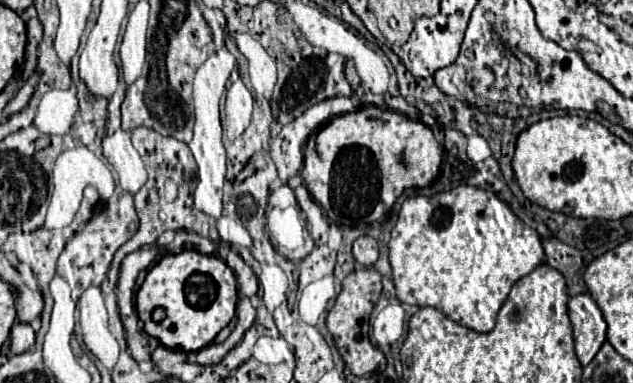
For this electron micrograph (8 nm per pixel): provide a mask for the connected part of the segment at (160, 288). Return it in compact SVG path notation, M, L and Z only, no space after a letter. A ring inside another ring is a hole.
M195 249L181 251L177 255L167 255L161 261L157 261L143 285L137 291L137 313L139 319L145 323L145 331L155 337L161 345L169 349L179 349L179 351L199 351L201 347L209 345L215 335L227 327L227 323L235 315L235 305L237 305L237 279L235 273L215 255L203 255ZM187 289L191 289L195 299L201 299L201 305L193 305L189 301ZM163 307L165 309L165 319L155 323L151 319L151 313Z

